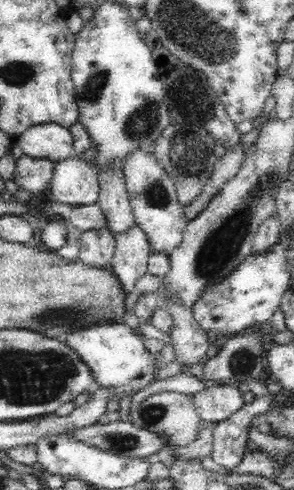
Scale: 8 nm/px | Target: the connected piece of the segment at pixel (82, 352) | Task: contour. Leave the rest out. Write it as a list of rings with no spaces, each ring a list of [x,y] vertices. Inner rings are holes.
[[[121,321],[116,324],[101,324],[99,328],[73,334],[69,336],[67,344],[89,367],[94,388],[109,393],[109,402],[120,402],[123,398],[141,393],[141,390],[162,380],[158,374],[160,360],[157,355],[147,349],[141,337],[140,332],[130,329]]]

